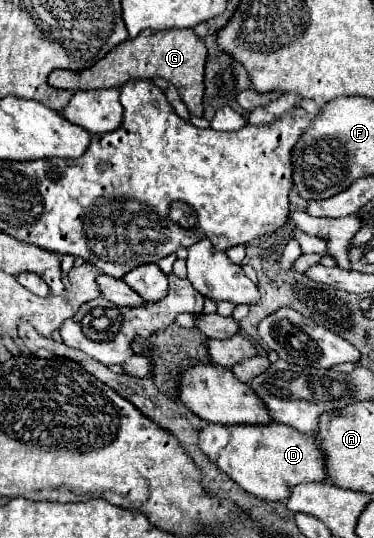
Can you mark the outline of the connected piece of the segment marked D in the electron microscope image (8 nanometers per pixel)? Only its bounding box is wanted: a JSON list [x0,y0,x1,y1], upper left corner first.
[198,424,326,502]

